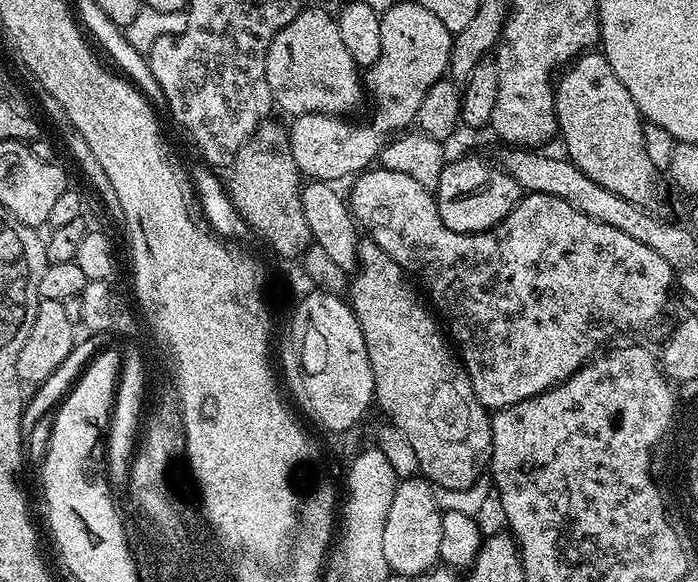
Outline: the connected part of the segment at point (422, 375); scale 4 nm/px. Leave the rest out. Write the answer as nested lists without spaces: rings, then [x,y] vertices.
[[[370,238],[361,239],[358,267],[351,277],[346,296],[352,305],[352,313],[358,318],[362,338],[366,342],[378,408],[380,404],[381,410],[392,419],[393,424],[384,424],[377,430],[374,446],[386,456],[394,468],[394,474],[399,478],[417,475],[417,460],[424,479],[437,489],[445,488],[448,491],[439,493],[441,509],[475,517],[476,512],[483,510],[488,492],[490,496],[490,480],[485,475],[492,463],[490,412],[482,406],[482,402],[478,402],[474,386],[470,386],[468,373],[454,355],[437,317],[427,307],[424,309],[420,305],[419,298],[412,293],[407,282],[409,283],[404,269],[398,266],[398,262],[394,262],[394,258],[390,258],[390,254],[386,254],[386,250],[382,250],[382,246],[378,246]]]

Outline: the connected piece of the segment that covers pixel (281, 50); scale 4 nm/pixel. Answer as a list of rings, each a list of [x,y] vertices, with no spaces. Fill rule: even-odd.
[[[305,7],[304,11],[290,22],[290,26],[282,26],[274,34],[266,54],[266,82],[270,82],[272,103],[277,109],[289,112],[289,117],[295,118],[306,114],[326,114],[327,116],[344,116],[360,104],[360,99],[366,96],[366,88],[362,83],[361,69],[350,58],[350,50],[342,43],[338,31],[338,22],[330,11],[323,12],[320,8]]]

